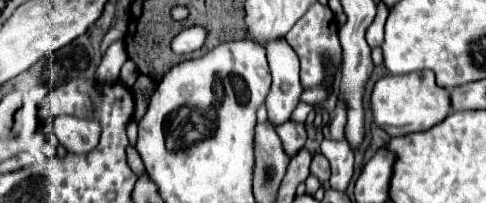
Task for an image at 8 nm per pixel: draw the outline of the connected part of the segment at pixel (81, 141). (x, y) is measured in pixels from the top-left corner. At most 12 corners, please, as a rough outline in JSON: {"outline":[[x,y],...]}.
{"outline":[[57,116],[53,132],[65,150],[85,154],[99,142],[99,124]]}

